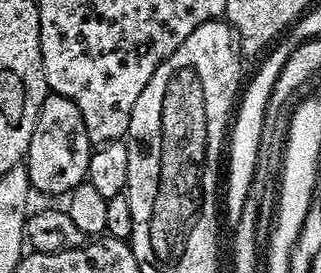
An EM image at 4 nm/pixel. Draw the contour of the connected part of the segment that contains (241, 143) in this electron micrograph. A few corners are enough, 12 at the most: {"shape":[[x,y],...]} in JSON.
{"shape":[[291,45],[245,85],[228,132],[225,178],[244,194],[254,179],[266,106]]}

